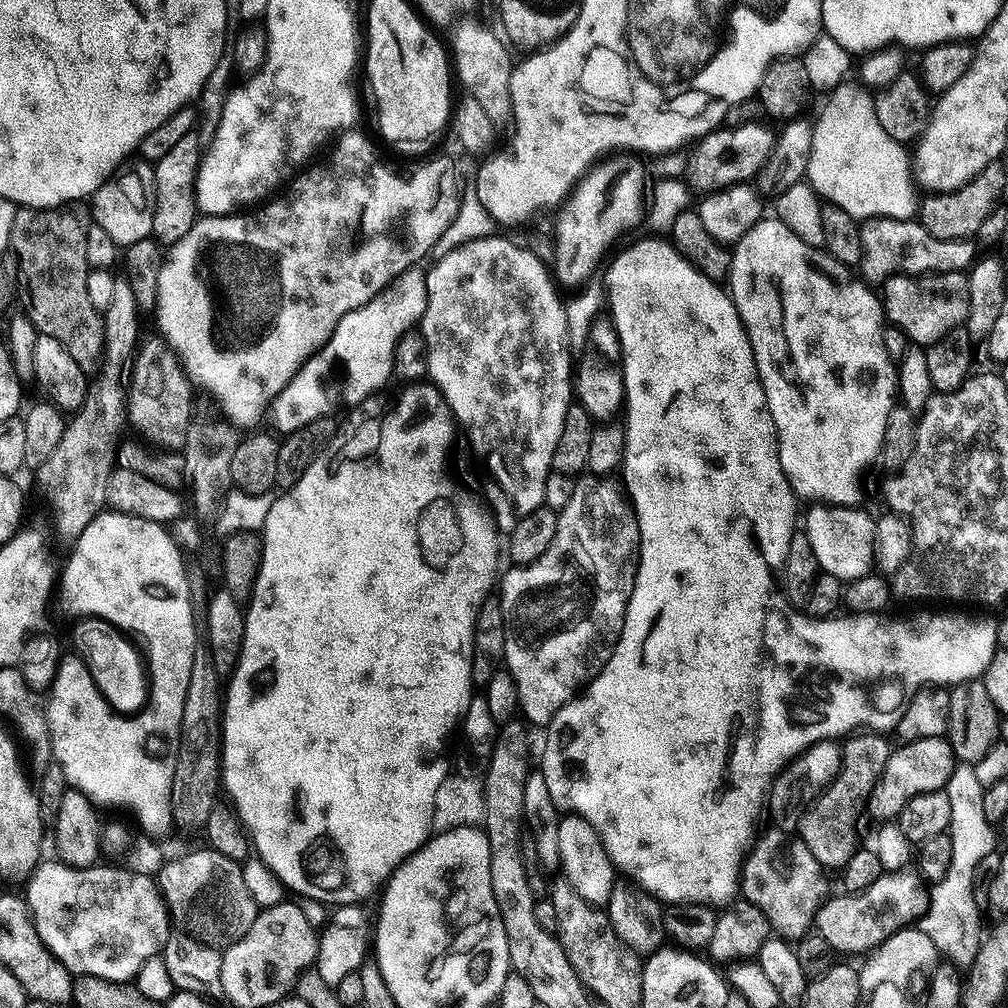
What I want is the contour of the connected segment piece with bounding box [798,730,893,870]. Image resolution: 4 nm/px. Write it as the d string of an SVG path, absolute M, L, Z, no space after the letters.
M860 730L849 735L843 741L840 749L840 772L837 773L820 795L804 809L804 816L800 819L798 838L802 842L806 842L806 846L810 846L810 854L814 854L814 858L818 858L818 862L825 870L832 870L832 868L836 868L836 870L843 869L844 863L856 852L858 847L856 823L860 820L860 812L862 816L865 811L870 794L874 790L874 786L878 782L878 778L892 753L893 745L888 744L888 739L887 735L875 730Z

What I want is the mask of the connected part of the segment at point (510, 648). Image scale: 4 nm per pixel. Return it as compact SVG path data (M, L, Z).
M591 474L577 479L570 503L558 513L558 530L554 530L554 542L550 542L550 550L546 550L546 554L542 554L542 558L538 558L533 564L509 567L509 572L505 576L503 573L502 579L499 581L498 599L500 609L504 611L504 658L502 664L514 678L514 686L518 690L518 712L529 725L546 726L552 721L554 714L558 714L558 710L562 710L562 706L571 702L581 689L587 686L606 666L606 662L622 634L630 594L634 590L634 582L636 581L636 568L640 564L640 531L636 521L636 512L632 509L627 495L619 487L616 489L611 484L612 482L611 479L597 478Z

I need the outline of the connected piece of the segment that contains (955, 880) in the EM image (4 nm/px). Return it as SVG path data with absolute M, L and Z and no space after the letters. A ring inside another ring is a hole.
M957 763L953 767L946 785L946 791L950 798L950 826L947 831L950 838L950 870L946 870L944 877L931 885L928 909L926 914L921 916L918 921L918 927L926 934L926 938L930 938L930 942L934 942L937 953L944 955L945 952L948 955L945 957L948 957L951 963L964 970L968 969L974 962L982 939L980 908L976 905L978 896L974 891L974 874L978 870L978 862L982 862L982 858L986 858L986 854L990 854L997 847L995 845L996 836L992 833L993 825L986 818L984 789L983 784L978 782L973 765Z

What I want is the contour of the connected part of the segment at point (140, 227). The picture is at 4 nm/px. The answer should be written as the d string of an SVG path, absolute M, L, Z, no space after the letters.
M132 158L90 197L90 215L95 224L110 234L115 244L127 246L152 236L156 205L156 170L143 158Z

